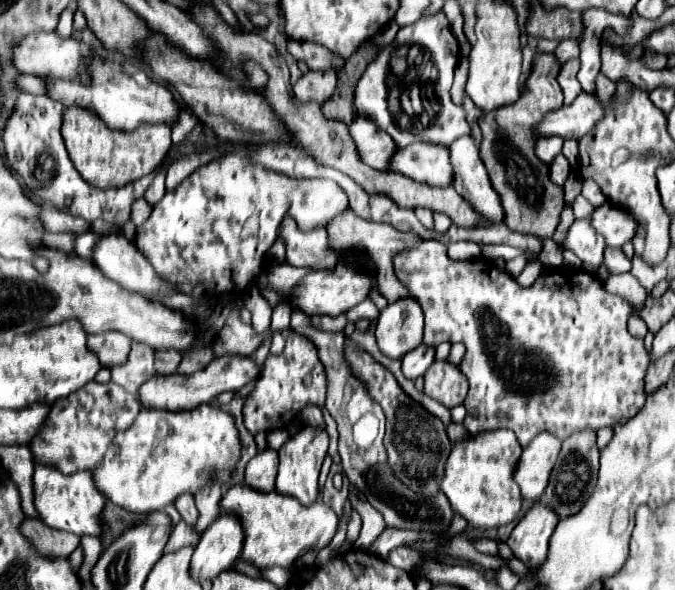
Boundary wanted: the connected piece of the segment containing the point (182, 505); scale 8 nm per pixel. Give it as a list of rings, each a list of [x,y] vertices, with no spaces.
[[[184,493],[174,501],[174,507],[178,509],[178,513],[182,515],[182,519],[188,525],[196,523],[196,507],[194,507],[194,495],[192,493]]]

